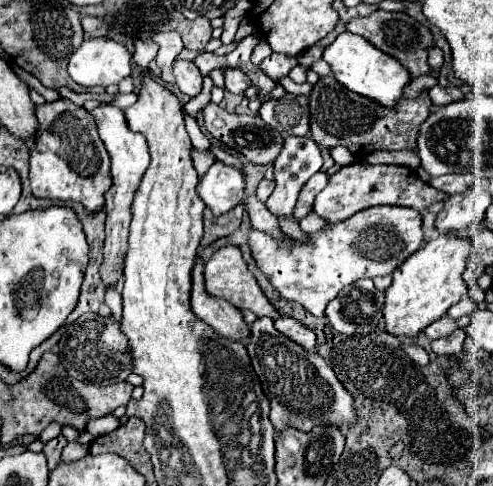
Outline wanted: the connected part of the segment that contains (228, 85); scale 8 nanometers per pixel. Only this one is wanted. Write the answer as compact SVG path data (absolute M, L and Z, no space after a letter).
M225 68L223 78L225 78L225 90L233 94L241 94L251 84L249 78L239 68Z

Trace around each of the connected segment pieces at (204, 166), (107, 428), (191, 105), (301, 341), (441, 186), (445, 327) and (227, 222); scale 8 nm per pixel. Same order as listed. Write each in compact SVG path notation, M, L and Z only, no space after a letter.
M193 148L193 160L195 160L195 168L197 168L198 176L203 176L209 170L209 164L213 164L215 156L207 150L207 152L199 152Z
M101 416L101 418L95 418L95 420L89 420L85 430L95 438L99 434L107 434L107 432L113 432L115 428L119 426L119 420L115 416Z
M205 76L201 94L197 94L195 98L191 98L191 100L183 106L183 110L185 110L191 118L195 118L195 116L197 116L197 112L199 112L199 110L203 110L203 108L205 108L205 104L211 100L211 92L209 92L209 90L211 90L211 86L213 86L211 78L209 78L209 76Z
M281 316L279 320L275 320L275 328L289 336L293 342L297 342L299 346L303 346L305 350L313 350L315 344L317 344L317 336L311 328L307 328L303 322L295 320L295 318L289 318L289 316Z
M463 172L463 174L445 174L445 176L437 176L431 178L429 184L437 190L443 190L445 194L453 194L453 192L461 192L467 188L467 184L463 186L463 182L473 182L477 176L473 172Z
M465 314L463 318L458 320L451 320L451 318L443 316L443 318L439 318L437 322L429 324L423 332L425 332L425 336L427 336L429 340L445 338L445 336L449 336L455 328L467 328L467 326L469 326L469 316L473 316L473 314Z
M241 204L237 208L233 208L231 212L223 214L223 216L213 216L209 210L205 210L205 214L203 214L205 234L201 238L201 246L209 246L215 240L233 234L241 224L241 216L243 216L243 206Z

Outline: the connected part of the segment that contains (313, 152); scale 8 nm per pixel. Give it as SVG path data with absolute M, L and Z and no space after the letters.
M287 136L281 154L277 156L273 168L275 168L275 190L273 194L267 198L265 206L267 210L277 216L277 218L291 218L293 210L295 210L295 202L297 202L297 194L301 190L301 186L305 184L305 180L309 180L309 176L313 176L315 172L321 170L323 158L319 152L319 146L309 138L297 138L297 136Z

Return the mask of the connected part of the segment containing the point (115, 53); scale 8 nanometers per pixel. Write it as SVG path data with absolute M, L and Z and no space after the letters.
M91 38L73 52L67 74L81 86L119 84L131 74L131 54L111 38Z

